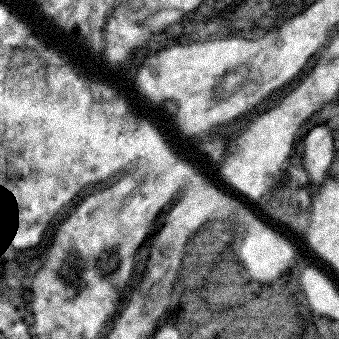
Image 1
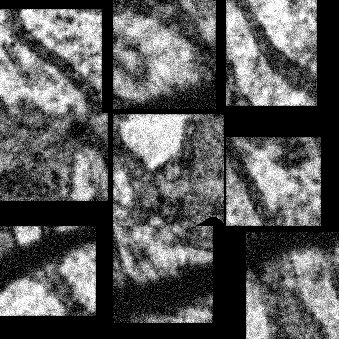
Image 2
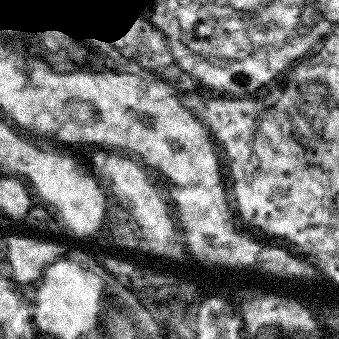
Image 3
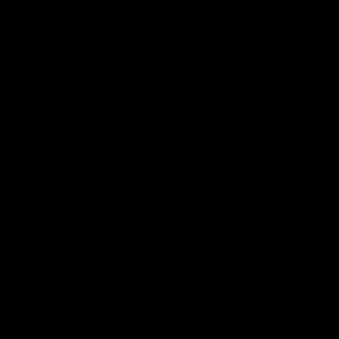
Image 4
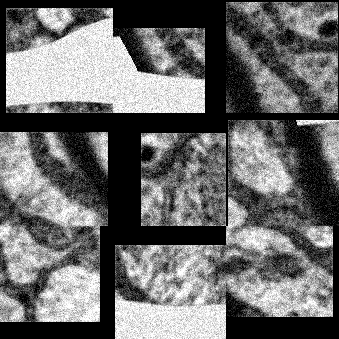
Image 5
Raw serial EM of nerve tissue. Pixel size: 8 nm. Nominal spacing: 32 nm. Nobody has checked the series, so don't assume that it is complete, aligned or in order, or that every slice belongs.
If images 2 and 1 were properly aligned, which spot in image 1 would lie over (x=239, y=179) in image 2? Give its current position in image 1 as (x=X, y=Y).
(x=122, y=316)

